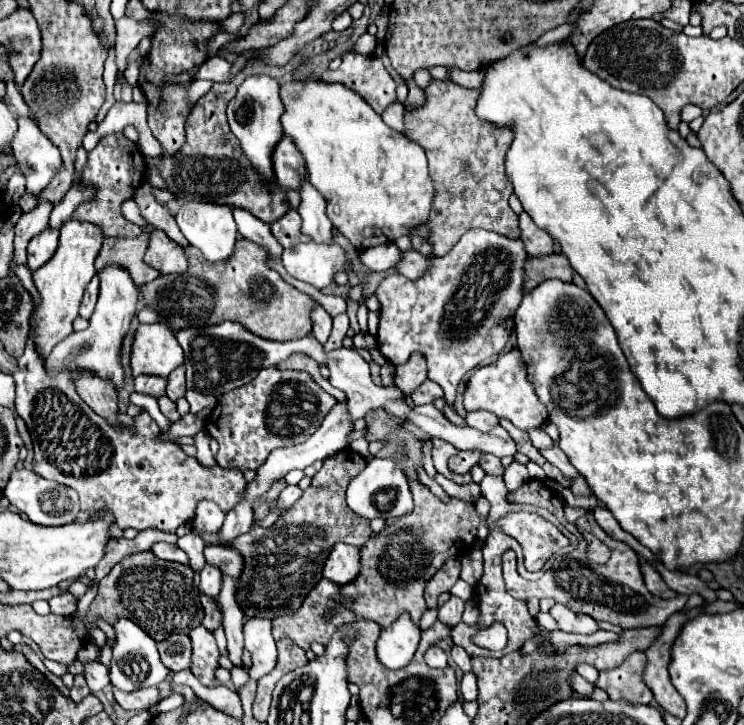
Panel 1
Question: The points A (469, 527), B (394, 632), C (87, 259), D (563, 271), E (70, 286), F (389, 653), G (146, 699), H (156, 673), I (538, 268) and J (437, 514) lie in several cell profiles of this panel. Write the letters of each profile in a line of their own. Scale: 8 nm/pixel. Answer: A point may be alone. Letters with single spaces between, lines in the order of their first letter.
A J
B F
C E
D I
G
H

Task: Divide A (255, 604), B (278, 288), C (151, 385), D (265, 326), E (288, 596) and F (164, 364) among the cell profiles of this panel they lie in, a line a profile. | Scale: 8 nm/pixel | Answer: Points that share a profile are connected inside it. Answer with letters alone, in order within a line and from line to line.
A E
B D
C
F

